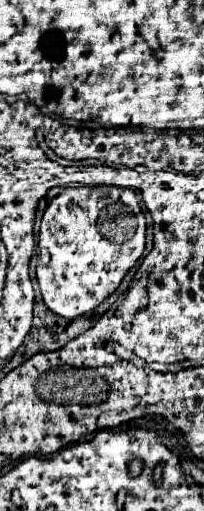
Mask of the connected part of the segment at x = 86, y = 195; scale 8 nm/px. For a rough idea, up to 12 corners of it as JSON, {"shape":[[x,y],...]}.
{"shape":[[67,187],[45,209],[49,311],[103,303],[145,249],[125,187]]}

